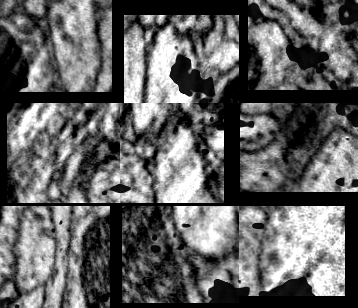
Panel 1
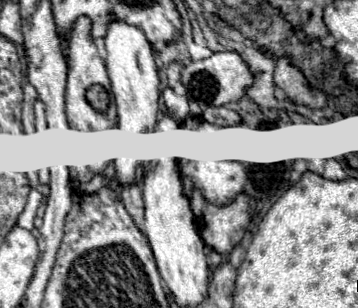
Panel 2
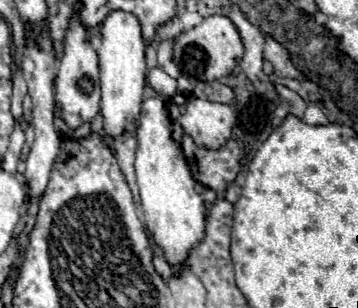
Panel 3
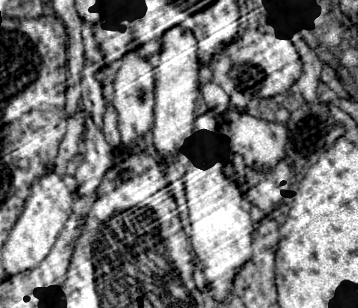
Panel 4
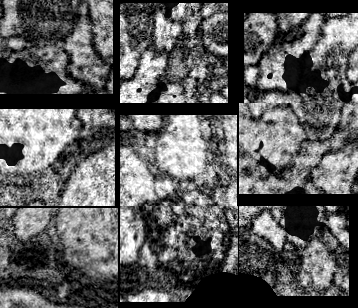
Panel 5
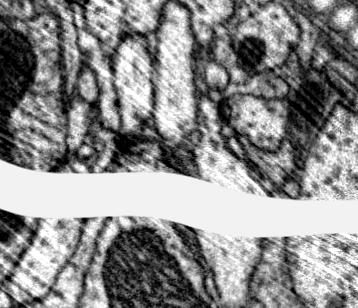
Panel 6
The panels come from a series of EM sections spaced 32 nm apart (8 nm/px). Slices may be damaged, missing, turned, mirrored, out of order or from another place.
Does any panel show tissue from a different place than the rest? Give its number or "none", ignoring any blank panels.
5

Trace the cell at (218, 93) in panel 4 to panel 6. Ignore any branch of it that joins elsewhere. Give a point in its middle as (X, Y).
(217, 77)

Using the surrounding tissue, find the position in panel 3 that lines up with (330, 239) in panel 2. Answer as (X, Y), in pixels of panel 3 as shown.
(318, 184)

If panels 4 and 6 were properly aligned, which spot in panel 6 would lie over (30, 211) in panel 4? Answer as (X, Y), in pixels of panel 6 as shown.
(39, 243)

